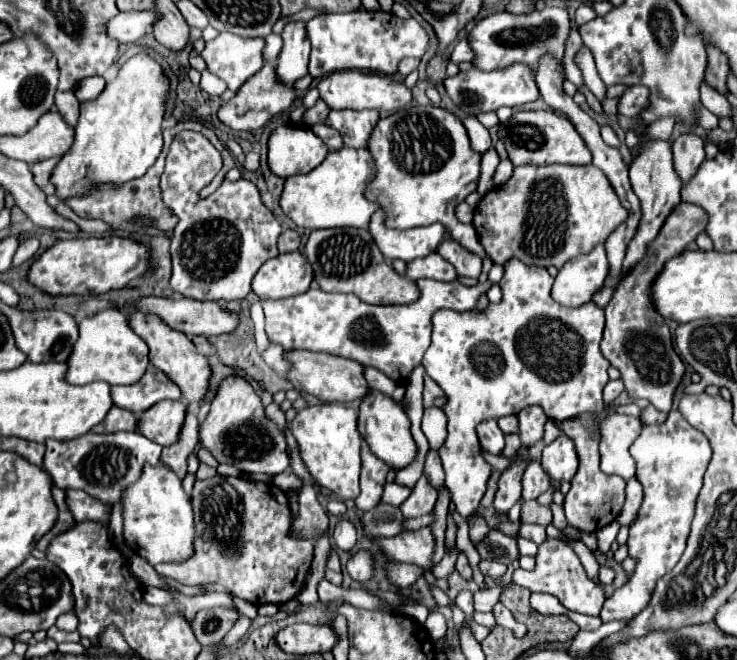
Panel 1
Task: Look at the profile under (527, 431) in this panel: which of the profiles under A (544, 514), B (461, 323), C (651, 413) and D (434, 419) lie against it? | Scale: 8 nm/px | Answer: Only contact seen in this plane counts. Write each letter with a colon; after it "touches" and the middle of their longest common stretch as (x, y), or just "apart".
A: apart
B: touches (536, 406)
C: apart
D: apart

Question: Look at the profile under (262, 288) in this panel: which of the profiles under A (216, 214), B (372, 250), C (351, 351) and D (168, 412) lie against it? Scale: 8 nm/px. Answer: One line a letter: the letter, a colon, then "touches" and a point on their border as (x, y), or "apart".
A: touches (257, 271)
B: touches (310, 264)
C: touches (285, 297)
D: apart

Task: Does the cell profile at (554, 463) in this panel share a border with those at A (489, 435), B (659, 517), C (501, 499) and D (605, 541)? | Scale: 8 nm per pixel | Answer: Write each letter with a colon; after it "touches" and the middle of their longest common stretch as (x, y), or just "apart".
A: apart
B: apart
C: apart
D: apart

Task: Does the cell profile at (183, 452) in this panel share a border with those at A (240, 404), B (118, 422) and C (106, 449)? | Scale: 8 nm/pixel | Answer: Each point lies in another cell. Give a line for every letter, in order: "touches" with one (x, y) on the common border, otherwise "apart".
A: touches (196, 433)
B: apart
C: touches (160, 455)

